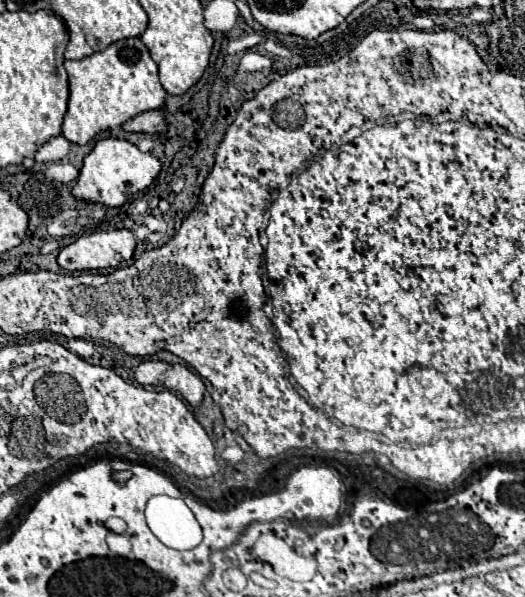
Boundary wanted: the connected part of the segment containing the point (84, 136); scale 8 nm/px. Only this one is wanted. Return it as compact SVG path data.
M140 37L112 43L104 51L88 55L76 61L64 61L70 79L70 101L64 117L62 135L78 145L90 143L100 131L116 125L124 125L132 117L160 109L166 99L166 91L158 79L158 65L148 53L148 47Z

